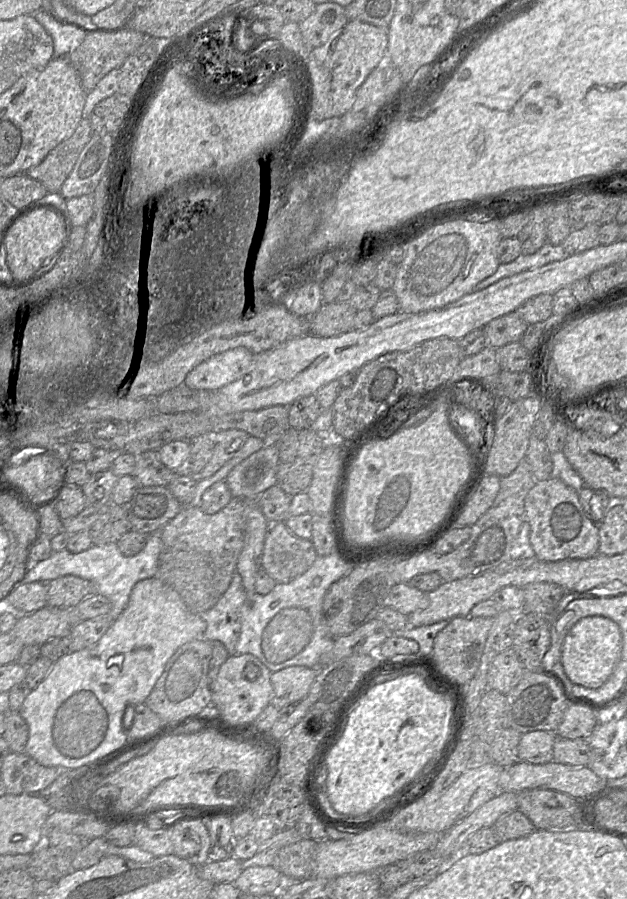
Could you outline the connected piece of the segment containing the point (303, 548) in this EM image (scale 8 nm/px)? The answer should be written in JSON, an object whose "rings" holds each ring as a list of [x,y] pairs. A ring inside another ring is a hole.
{"rings":[[[284,522],[272,523],[264,541],[262,568],[277,583],[288,583],[305,573],[318,557],[311,539],[294,535]]]}

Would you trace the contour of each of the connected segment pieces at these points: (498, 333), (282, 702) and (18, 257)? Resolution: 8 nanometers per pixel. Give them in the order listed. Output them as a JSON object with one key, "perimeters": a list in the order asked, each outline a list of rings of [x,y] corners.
{"perimeters":[[[[514,311],[491,320],[482,328],[485,347],[499,348],[511,342],[519,342],[527,326]]],[[[289,666],[272,672],[274,696],[270,704],[282,709],[306,698],[316,674],[316,668],[307,666]]],[[[49,209],[34,210],[18,219],[10,228],[6,239],[6,263],[12,275],[11,281],[25,279],[35,273],[51,257],[60,252],[65,239],[61,217]]]]}

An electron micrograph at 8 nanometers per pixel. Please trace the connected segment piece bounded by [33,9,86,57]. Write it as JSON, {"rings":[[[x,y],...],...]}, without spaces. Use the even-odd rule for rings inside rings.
{"rings":[[[41,9],[33,15],[51,35],[54,43],[54,57],[68,56],[86,37],[86,33],[77,27],[57,23],[50,17],[48,11]]]}

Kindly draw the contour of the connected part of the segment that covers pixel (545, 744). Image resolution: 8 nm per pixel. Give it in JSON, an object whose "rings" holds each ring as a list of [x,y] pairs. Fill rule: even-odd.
{"rings":[[[532,731],[521,736],[518,758],[530,764],[545,764],[553,761],[553,747],[557,736],[554,732]]]}

